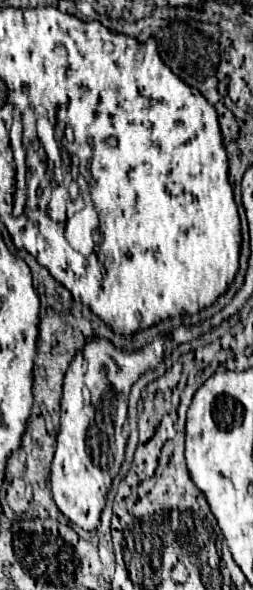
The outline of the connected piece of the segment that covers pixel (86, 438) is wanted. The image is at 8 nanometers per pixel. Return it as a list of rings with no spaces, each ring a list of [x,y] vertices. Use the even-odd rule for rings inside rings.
[[[156,336],[154,342],[138,352],[130,352],[124,354],[122,350],[118,350],[112,342],[104,340],[104,338],[92,338],[86,342],[86,346],[82,350],[78,350],[78,354],[74,356],[66,378],[64,378],[64,394],[62,394],[62,420],[60,420],[60,434],[58,434],[58,444],[56,444],[56,454],[54,454],[54,462],[52,462],[52,476],[50,476],[50,484],[52,484],[52,496],[56,506],[60,508],[60,512],[70,518],[76,526],[84,528],[84,530],[96,530],[96,526],[100,524],[100,514],[102,508],[106,504],[106,496],[110,492],[110,484],[114,480],[114,476],[118,474],[122,462],[124,462],[124,452],[126,452],[126,436],[122,434],[124,422],[126,422],[126,412],[128,412],[128,404],[126,404],[126,394],[130,392],[132,384],[150,368],[156,368],[162,360],[162,356],[166,352],[172,352],[174,344],[170,340],[170,336]],[[82,388],[88,388],[92,394],[92,406],[86,408],[84,400],[82,400]]]

